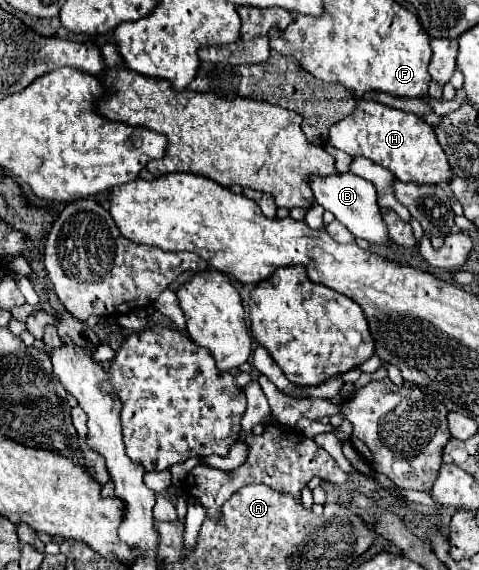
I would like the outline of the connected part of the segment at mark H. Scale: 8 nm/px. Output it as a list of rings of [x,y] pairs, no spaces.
[[[372,99],[356,101],[354,113],[330,127],[328,145],[348,153],[350,157],[368,157],[370,161],[390,169],[398,181],[416,185],[448,183],[452,173],[434,129],[418,115],[386,107]]]

